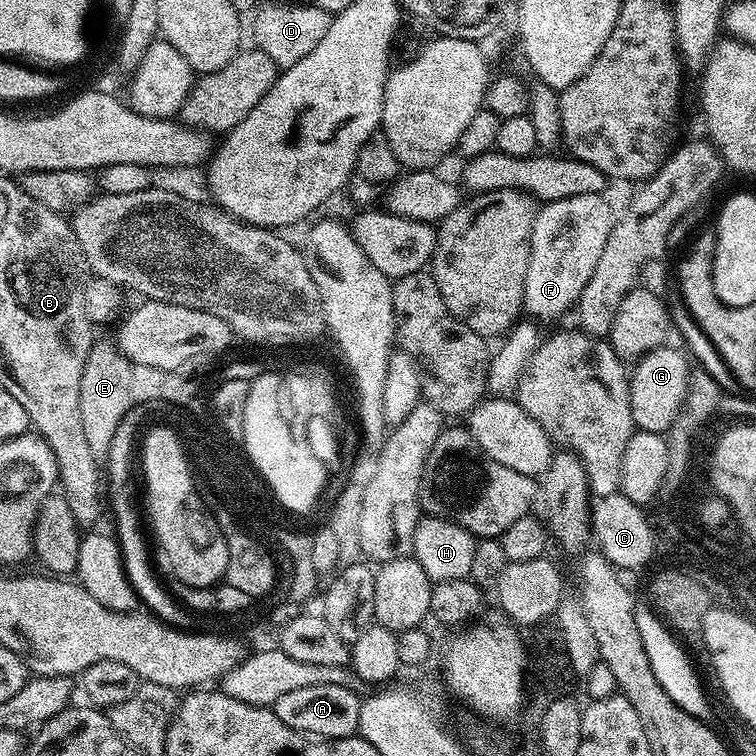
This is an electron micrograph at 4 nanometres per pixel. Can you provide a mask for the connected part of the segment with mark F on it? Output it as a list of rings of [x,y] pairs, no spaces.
[[[578,194],[578,198],[550,200],[537,207],[524,291],[524,312],[533,321],[556,320],[575,309],[614,223],[614,211],[604,199],[603,195]]]

